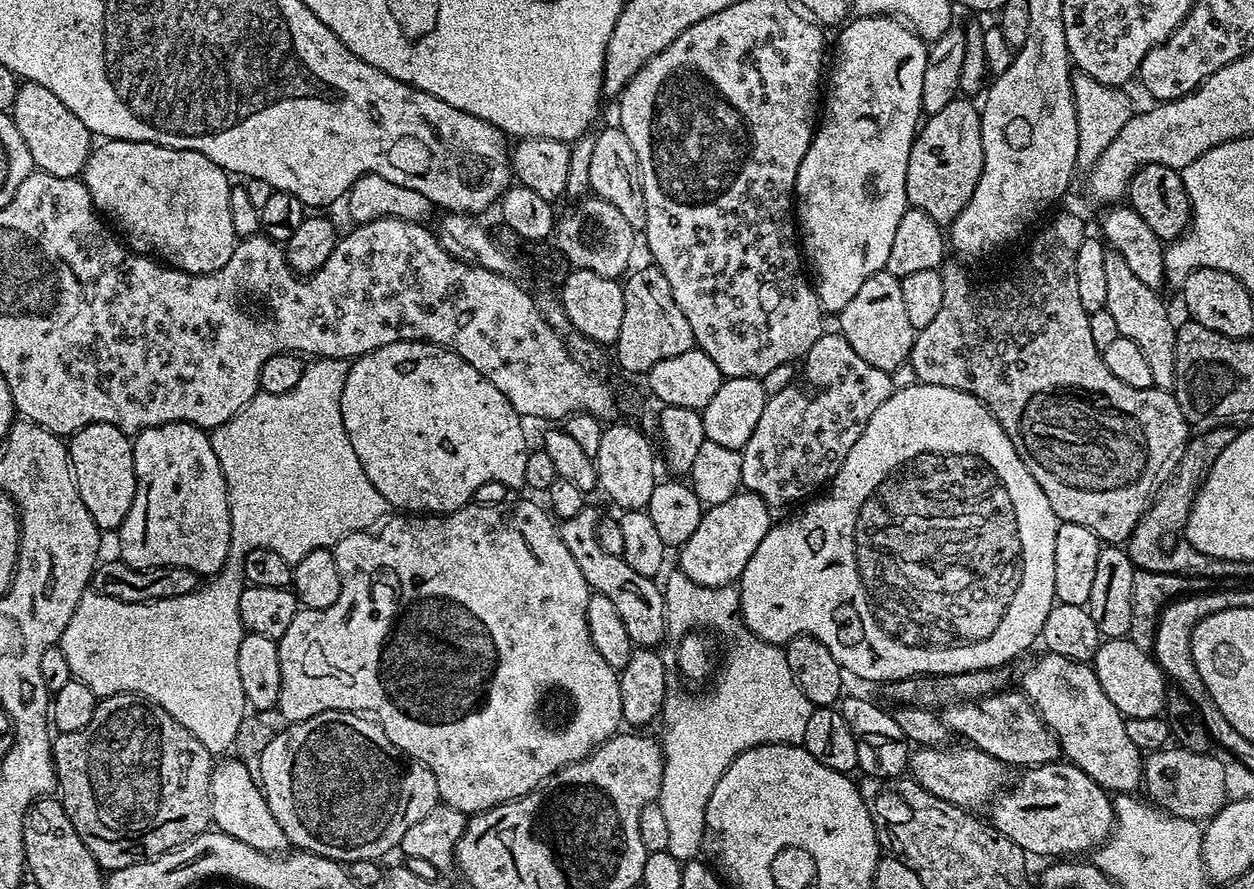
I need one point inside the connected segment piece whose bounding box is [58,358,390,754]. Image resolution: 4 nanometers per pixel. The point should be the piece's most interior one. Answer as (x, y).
(294, 483)

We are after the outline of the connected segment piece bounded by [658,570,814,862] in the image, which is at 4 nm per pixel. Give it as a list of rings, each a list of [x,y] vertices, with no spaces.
[[[679,570],[667,573],[668,581],[663,581],[662,591],[666,606],[667,635],[673,638],[687,636],[693,630],[717,632],[724,639],[724,661],[720,664],[720,673],[711,681],[709,692],[700,692],[697,696],[676,696],[669,694],[664,699],[664,769],[662,770],[662,786],[658,802],[662,806],[662,814],[670,829],[668,850],[681,862],[695,860],[701,855],[704,846],[704,819],[706,818],[706,802],[710,802],[710,794],[714,794],[714,786],[718,786],[718,778],[726,774],[729,766],[746,750],[757,748],[763,744],[799,744],[803,745],[806,734],[806,722],[810,722],[813,704],[798,690],[798,682],[794,682],[794,674],[790,674],[790,662],[786,662],[784,648],[759,640],[743,622],[740,615],[740,593],[735,587],[707,588],[698,586],[686,574]]]

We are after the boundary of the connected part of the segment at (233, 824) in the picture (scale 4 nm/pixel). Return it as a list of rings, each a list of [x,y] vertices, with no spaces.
[[[240,758],[224,760],[212,769],[210,794],[212,795],[212,824],[217,829],[234,838],[238,842],[246,842],[256,850],[263,852],[283,853],[289,847],[282,826],[278,826],[278,818],[270,814],[270,806],[266,802],[263,791],[254,772]]]

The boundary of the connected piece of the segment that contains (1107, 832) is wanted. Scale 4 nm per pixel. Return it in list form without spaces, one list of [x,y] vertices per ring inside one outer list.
[[[1067,762],[1037,764],[1019,775],[1017,784],[1009,783],[991,801],[990,823],[1029,857],[1062,858],[1066,852],[1091,853],[1111,836],[1113,797],[1078,766]]]

